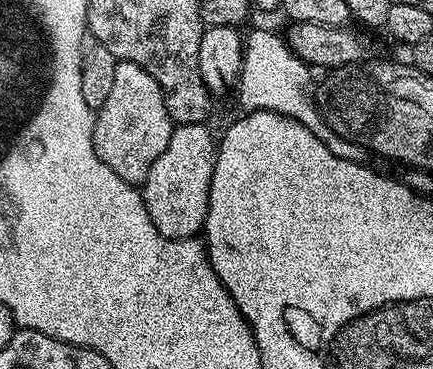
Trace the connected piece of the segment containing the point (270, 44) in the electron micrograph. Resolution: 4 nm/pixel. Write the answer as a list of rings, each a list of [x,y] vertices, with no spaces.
[[[251,30],[245,34],[245,45],[243,47],[243,63],[241,64],[241,72],[239,73],[239,80],[237,83],[237,95],[239,94],[239,102],[244,107],[242,108],[244,111],[250,112],[253,110],[275,110],[278,114],[285,114],[292,118],[296,118],[298,122],[301,124],[305,124],[305,128],[309,128],[309,132],[313,132],[313,136],[317,136],[317,140],[321,140],[321,144],[325,144],[325,148],[329,148],[329,152],[333,152],[333,156],[341,156],[341,160],[349,160],[350,162],[362,162],[366,163],[368,161],[367,157],[369,157],[369,151],[366,146],[361,146],[359,143],[354,142],[351,137],[346,138],[345,136],[341,136],[337,132],[333,132],[333,128],[325,121],[323,118],[323,111],[317,105],[316,99],[313,97],[311,99],[311,94],[307,89],[311,86],[311,74],[313,74],[312,67],[308,66],[307,63],[301,61],[296,54],[294,54],[290,47],[287,45],[286,41],[282,37],[278,38],[277,35],[274,34],[271,30]]]

